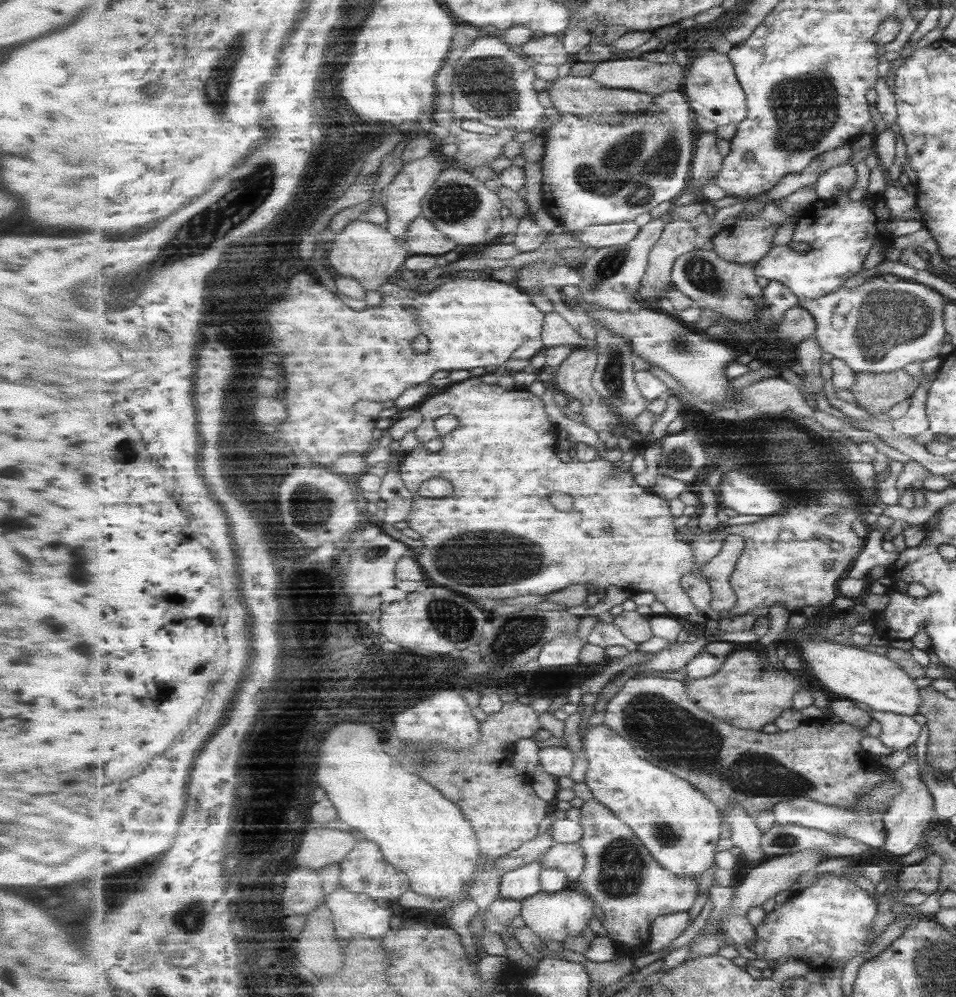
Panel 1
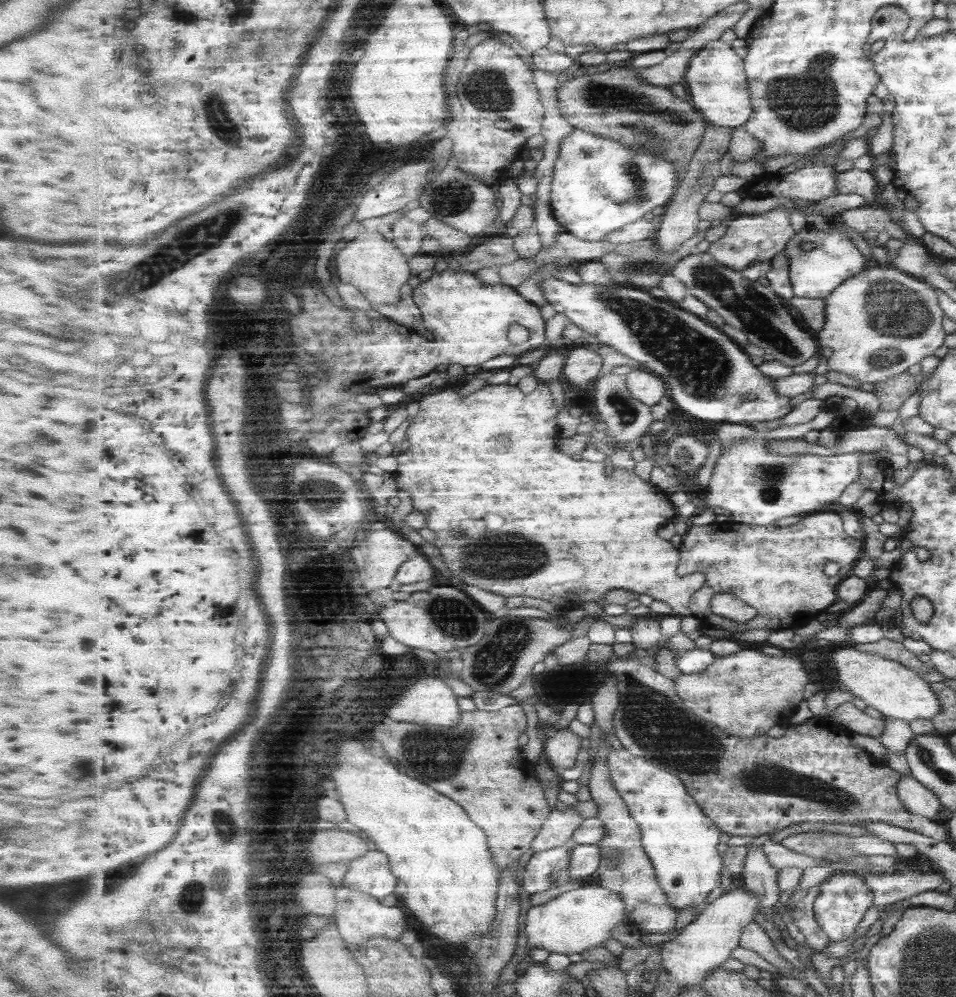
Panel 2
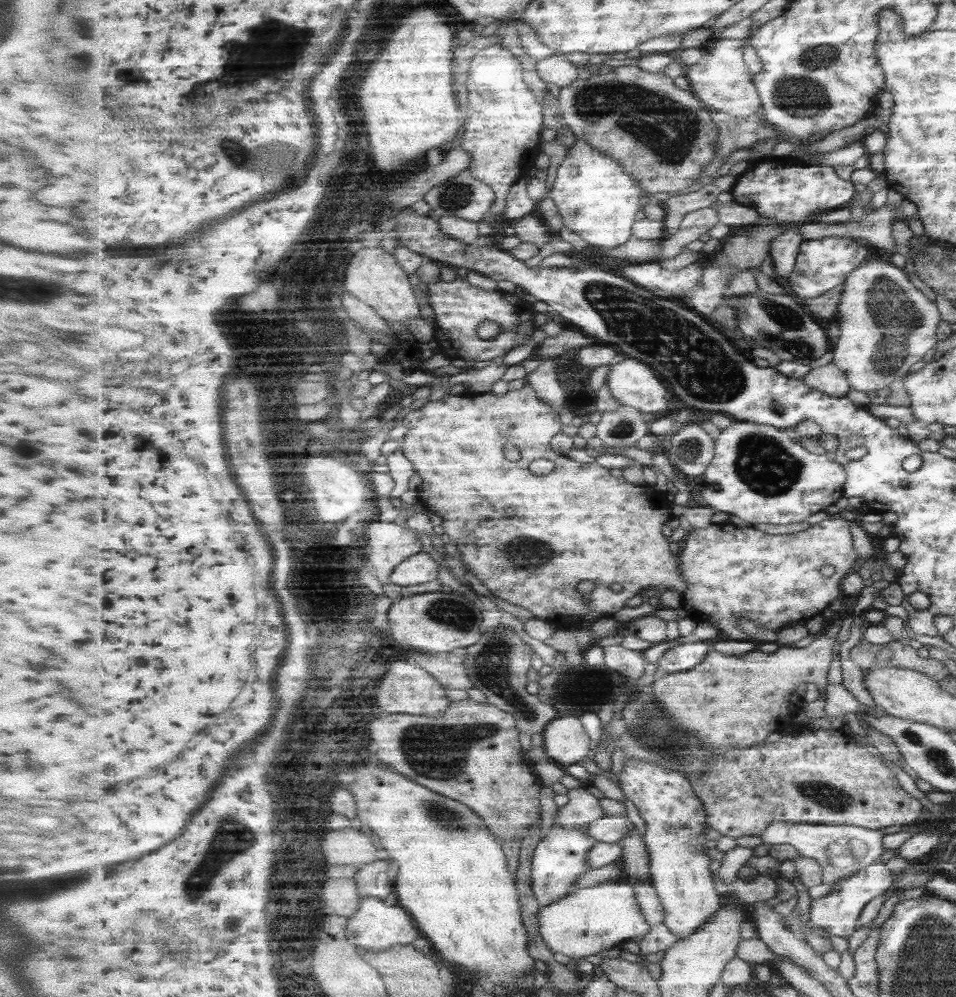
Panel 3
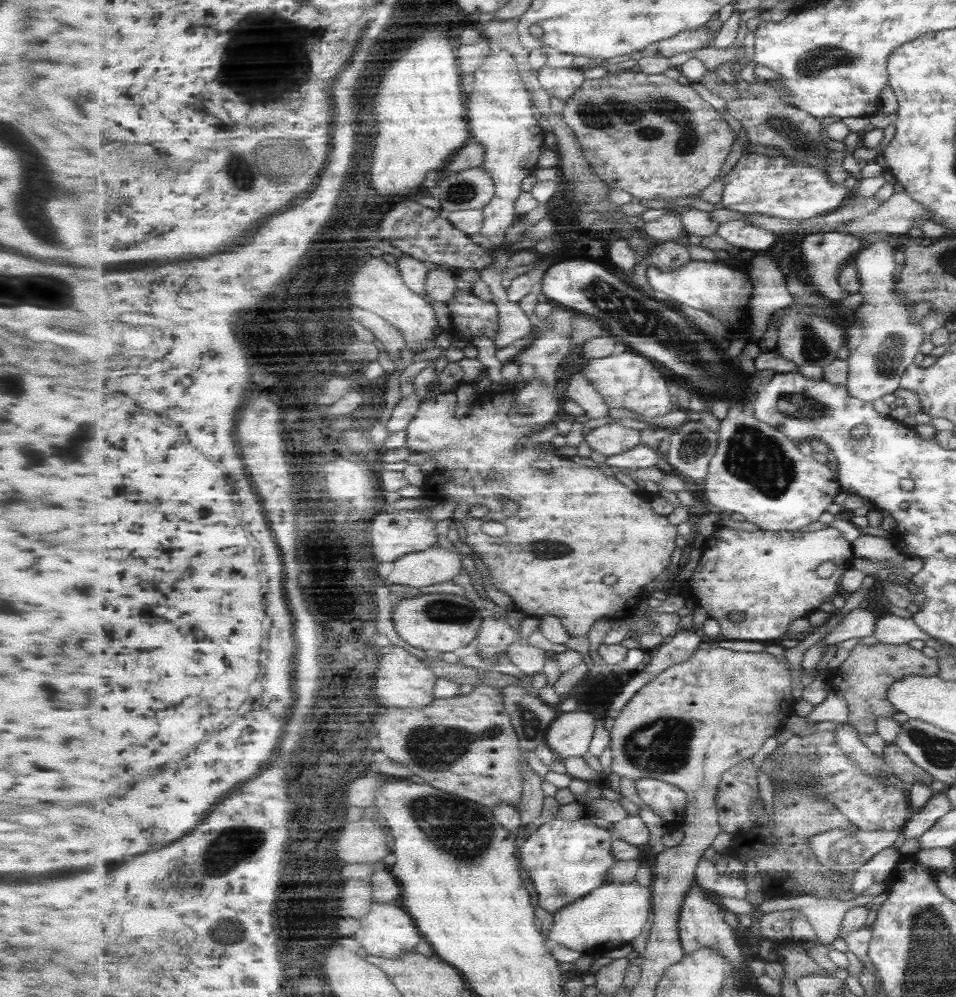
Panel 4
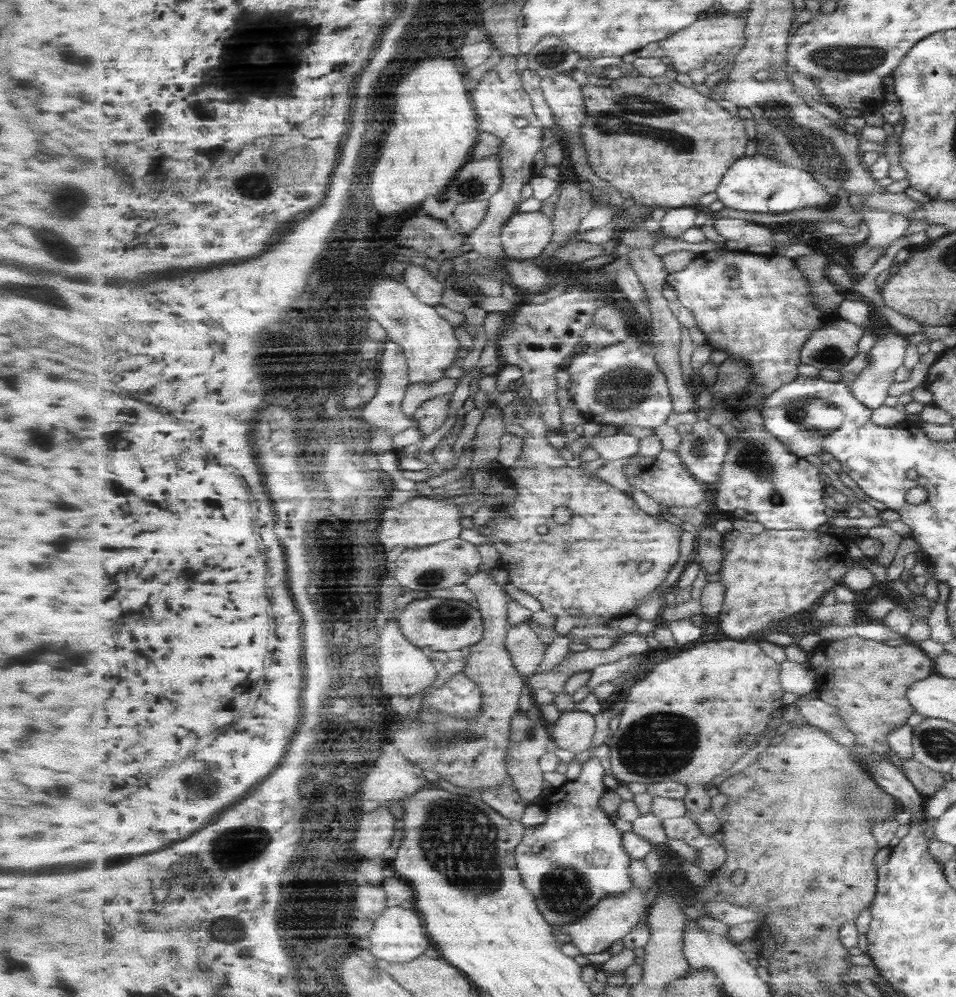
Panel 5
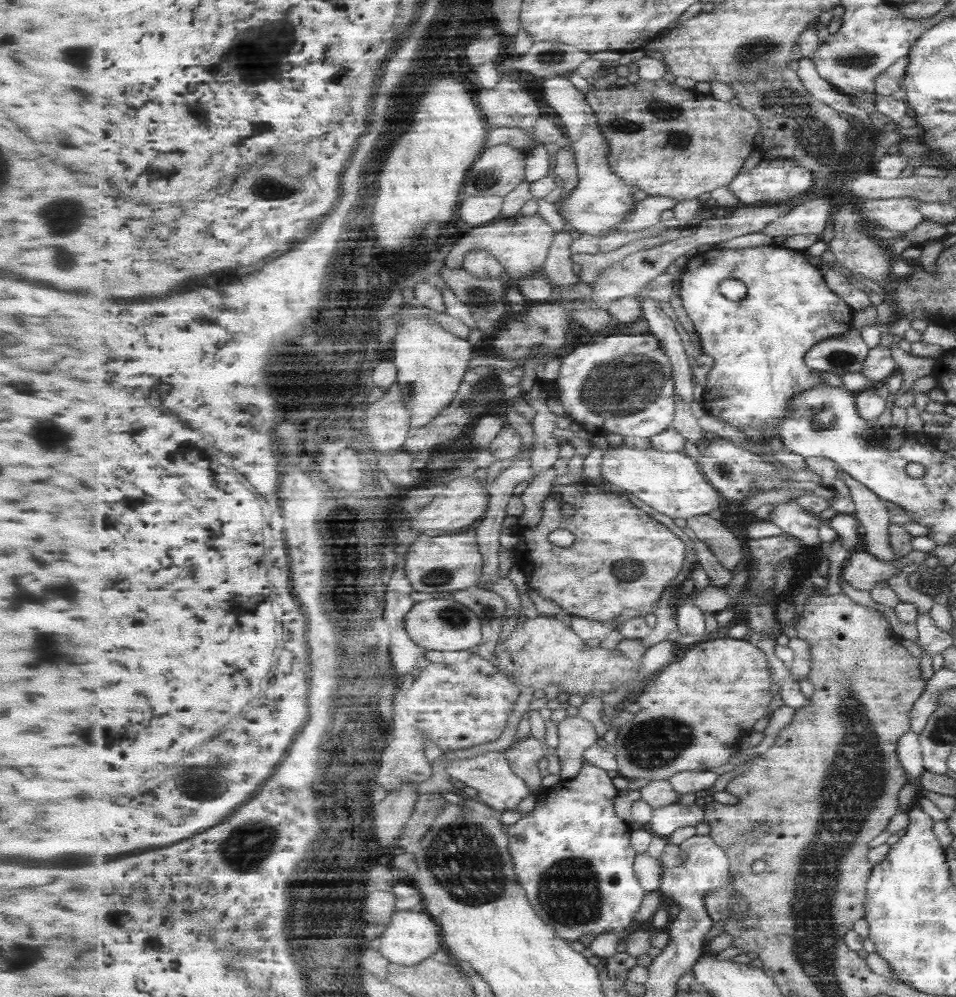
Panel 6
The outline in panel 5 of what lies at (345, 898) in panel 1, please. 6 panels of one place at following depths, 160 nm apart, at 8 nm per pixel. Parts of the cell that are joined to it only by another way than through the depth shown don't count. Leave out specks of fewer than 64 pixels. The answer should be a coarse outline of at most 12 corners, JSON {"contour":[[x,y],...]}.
{"contour":[[398,906],[374,921],[369,950],[406,964],[433,947],[424,918]]}

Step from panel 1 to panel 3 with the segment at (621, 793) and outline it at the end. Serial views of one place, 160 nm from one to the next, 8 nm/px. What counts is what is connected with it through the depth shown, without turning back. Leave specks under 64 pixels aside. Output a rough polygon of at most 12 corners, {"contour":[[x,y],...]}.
{"contour":[[627,761],[652,884],[679,939],[724,906],[687,776]]}

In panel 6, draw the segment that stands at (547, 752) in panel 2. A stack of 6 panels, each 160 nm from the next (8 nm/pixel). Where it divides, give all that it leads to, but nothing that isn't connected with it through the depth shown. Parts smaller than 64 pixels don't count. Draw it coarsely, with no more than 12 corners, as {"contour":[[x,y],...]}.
{"contour":[[578,715],[558,723],[561,778],[575,778],[599,740]]}

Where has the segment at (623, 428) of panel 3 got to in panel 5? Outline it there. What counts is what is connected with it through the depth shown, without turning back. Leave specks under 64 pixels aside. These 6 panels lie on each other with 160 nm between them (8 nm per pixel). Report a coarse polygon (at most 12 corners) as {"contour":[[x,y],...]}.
{"contour":[[621,432],[609,436],[555,436],[557,448],[577,446],[599,452],[607,463],[635,456],[639,438]]}

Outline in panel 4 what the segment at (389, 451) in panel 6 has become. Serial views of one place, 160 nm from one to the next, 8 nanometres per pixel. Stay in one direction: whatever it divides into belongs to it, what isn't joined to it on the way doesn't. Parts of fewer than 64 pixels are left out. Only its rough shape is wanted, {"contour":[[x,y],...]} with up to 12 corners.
{"contour":[[354,306],[354,317],[371,329],[393,362],[407,348],[403,333],[382,316]]}

